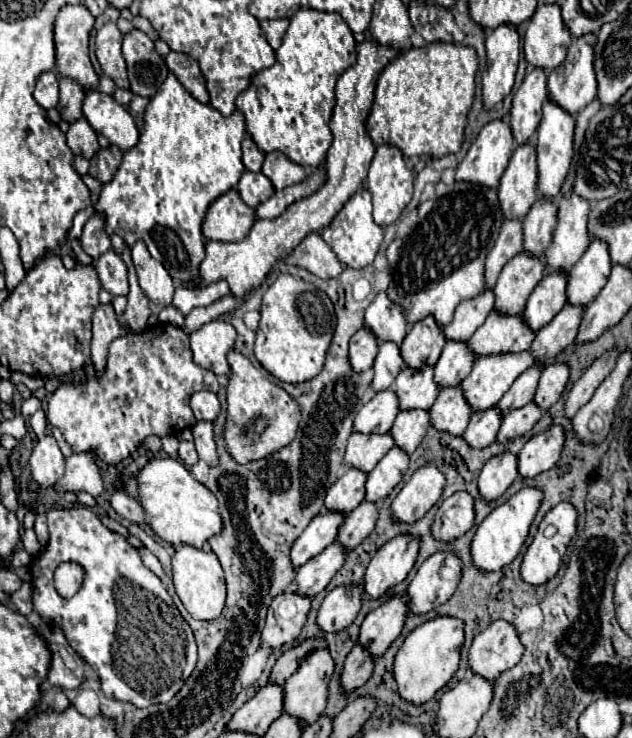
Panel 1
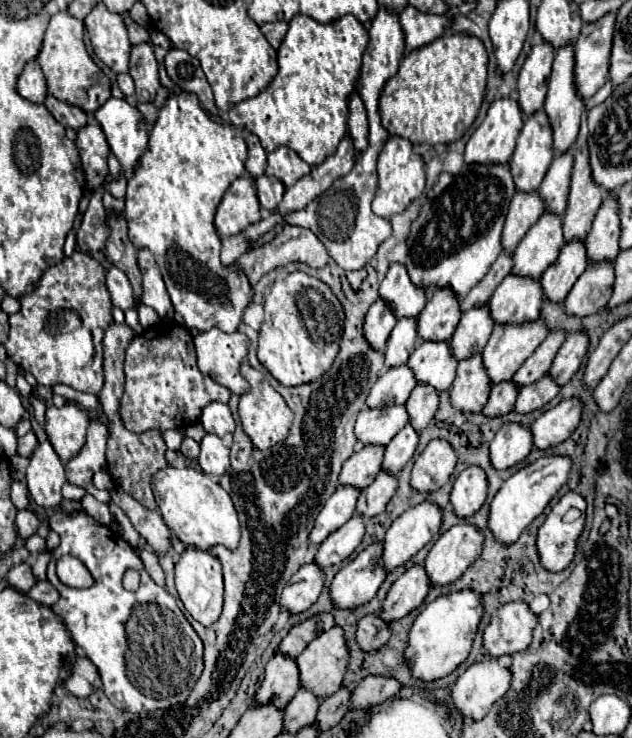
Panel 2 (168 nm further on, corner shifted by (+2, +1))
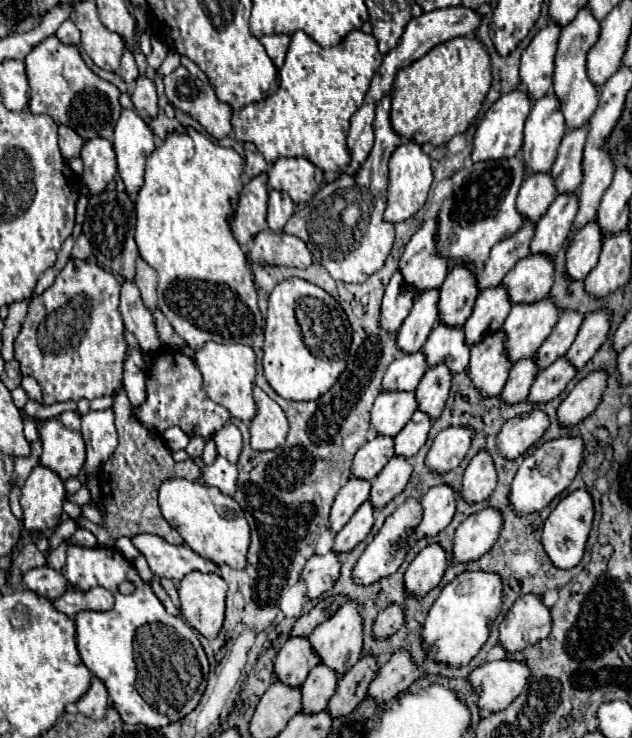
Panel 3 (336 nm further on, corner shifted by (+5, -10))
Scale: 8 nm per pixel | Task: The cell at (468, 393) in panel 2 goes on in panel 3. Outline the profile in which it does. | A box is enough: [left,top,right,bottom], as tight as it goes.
[470,328,512,396]

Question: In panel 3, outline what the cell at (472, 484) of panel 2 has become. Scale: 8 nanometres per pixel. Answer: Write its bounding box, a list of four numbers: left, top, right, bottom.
[462,450,496,502]

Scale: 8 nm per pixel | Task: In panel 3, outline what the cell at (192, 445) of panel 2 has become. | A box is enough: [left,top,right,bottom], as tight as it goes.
[186,436,206,460]

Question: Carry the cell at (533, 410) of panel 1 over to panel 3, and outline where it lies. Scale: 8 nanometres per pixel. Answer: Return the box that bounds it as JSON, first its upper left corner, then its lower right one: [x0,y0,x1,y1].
[528,356,576,404]

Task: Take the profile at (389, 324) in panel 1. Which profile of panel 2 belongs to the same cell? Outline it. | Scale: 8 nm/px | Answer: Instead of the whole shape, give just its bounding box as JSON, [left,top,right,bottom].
[379,265,427,317]

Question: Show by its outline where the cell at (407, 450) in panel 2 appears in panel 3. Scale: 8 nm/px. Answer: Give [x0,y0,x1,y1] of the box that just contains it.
[394,410,432,458]

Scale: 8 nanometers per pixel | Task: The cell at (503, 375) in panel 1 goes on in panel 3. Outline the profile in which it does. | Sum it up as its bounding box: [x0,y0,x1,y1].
[504,296,560,362]

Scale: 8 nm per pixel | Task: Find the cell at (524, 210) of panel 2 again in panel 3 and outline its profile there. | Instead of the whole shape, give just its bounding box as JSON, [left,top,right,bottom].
[518,172,558,222]

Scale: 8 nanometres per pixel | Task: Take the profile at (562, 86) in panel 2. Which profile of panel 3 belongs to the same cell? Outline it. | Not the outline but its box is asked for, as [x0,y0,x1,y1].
[554,6,600,128]

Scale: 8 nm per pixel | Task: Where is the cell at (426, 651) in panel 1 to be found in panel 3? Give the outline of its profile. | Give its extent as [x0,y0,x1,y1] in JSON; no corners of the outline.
[422,570,502,666]

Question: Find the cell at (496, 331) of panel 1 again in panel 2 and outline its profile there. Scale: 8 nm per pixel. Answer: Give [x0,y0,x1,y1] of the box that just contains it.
[489,275,543,325]

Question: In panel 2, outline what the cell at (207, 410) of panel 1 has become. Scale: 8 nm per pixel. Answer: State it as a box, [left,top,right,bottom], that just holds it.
[201,401,235,437]

